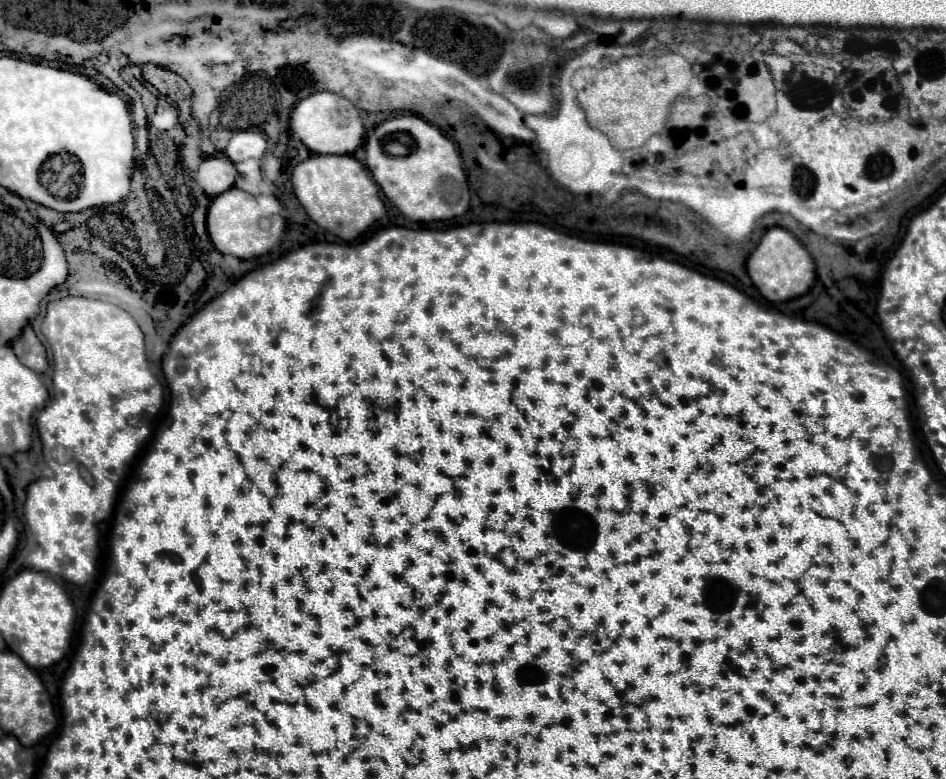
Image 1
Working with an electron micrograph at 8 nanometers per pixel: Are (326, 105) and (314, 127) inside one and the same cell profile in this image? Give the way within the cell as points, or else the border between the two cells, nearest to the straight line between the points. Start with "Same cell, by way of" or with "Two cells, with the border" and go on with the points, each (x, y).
Same cell, by way of (320, 116)

